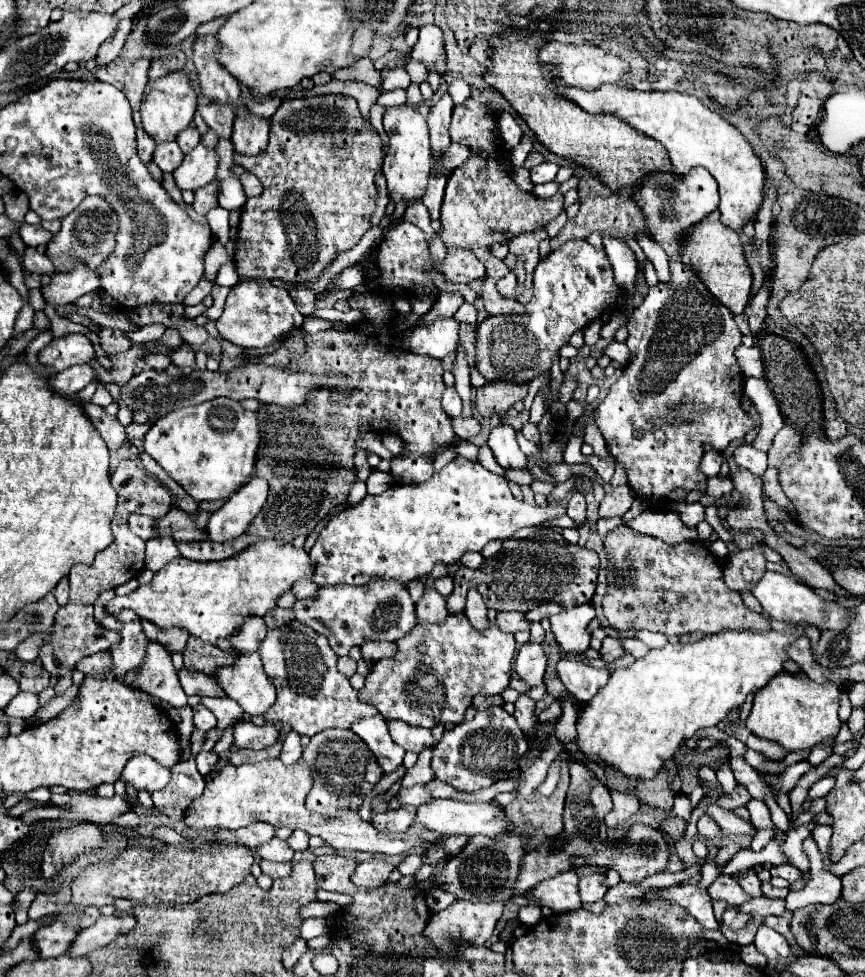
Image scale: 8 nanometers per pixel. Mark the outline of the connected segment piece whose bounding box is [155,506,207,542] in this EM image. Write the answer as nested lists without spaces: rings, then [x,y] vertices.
[[[171,508],[167,516],[155,520],[155,528],[161,538],[173,538],[179,542],[193,542],[193,540],[207,540],[207,532],[201,532],[195,522],[181,510]]]

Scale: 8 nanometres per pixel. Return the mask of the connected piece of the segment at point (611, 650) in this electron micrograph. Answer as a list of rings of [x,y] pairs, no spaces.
[[[607,636],[607,638],[603,640],[603,646],[601,646],[599,654],[601,654],[601,658],[603,658],[603,660],[613,662],[613,660],[617,660],[617,658],[621,658],[621,656],[623,656],[623,648],[621,648],[619,640],[615,640],[615,638],[609,638],[609,636]]]

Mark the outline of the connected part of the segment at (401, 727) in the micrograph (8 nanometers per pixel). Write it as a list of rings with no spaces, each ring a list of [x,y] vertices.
[[[387,720],[387,730],[391,738],[405,750],[411,750],[415,754],[421,754],[425,748],[433,746],[431,730],[423,728],[411,728],[409,724],[403,724],[401,720]]]

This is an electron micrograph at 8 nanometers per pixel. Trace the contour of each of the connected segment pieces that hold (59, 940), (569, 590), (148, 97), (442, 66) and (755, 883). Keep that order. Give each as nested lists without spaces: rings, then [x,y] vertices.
[[[55,922],[39,928],[33,934],[33,946],[39,952],[39,958],[57,958],[69,950],[75,934],[77,932],[73,932],[63,922]]]
[[[539,530],[523,540],[505,540],[503,550],[497,556],[485,560],[477,570],[469,570],[465,566],[459,568],[453,578],[453,594],[447,598],[447,608],[449,614],[463,614],[463,598],[471,588],[475,588],[483,596],[487,608],[495,612],[527,612],[535,608],[535,602],[557,602],[559,606],[569,610],[593,598],[597,570],[599,556],[593,550],[569,544],[565,542],[565,538],[561,538],[561,534],[557,536],[553,530]]]
[[[171,72],[167,76],[147,84],[143,104],[141,104],[143,128],[157,144],[171,142],[177,138],[179,132],[189,128],[195,108],[197,108],[197,94],[189,84],[189,76],[185,72]]]
[[[429,24],[429,26],[423,26],[419,30],[419,40],[417,44],[413,46],[413,50],[409,52],[409,56],[405,60],[391,60],[385,64],[385,70],[393,70],[397,66],[405,66],[407,62],[421,62],[425,64],[427,70],[435,70],[439,72],[441,76],[445,74],[447,70],[447,64],[445,64],[445,48],[443,48],[443,34],[437,26]]]
[[[749,870],[747,874],[743,874],[741,880],[739,880],[739,884],[741,884],[741,888],[743,888],[749,896],[753,896],[753,898],[761,898],[761,896],[763,896],[763,892],[761,892],[761,882],[759,882],[759,878],[757,878],[757,874],[755,874],[753,870]]]

